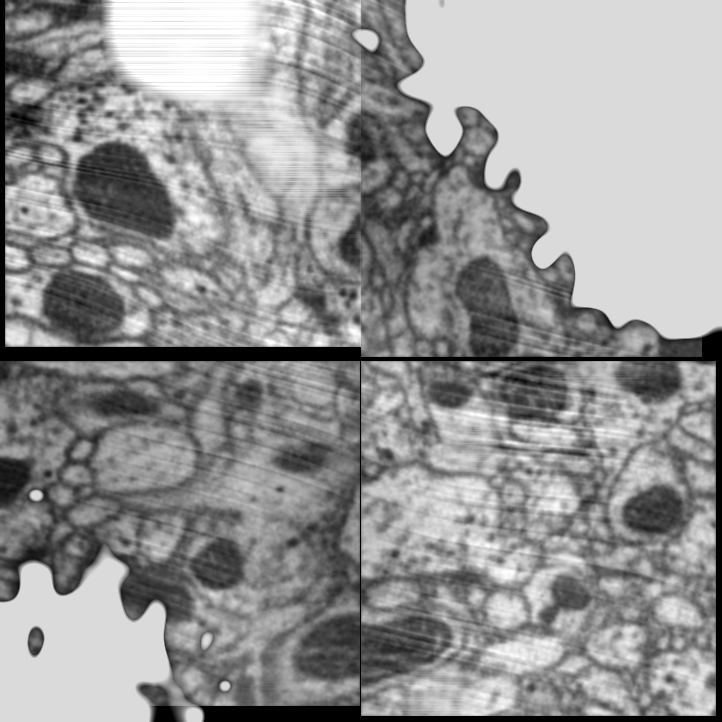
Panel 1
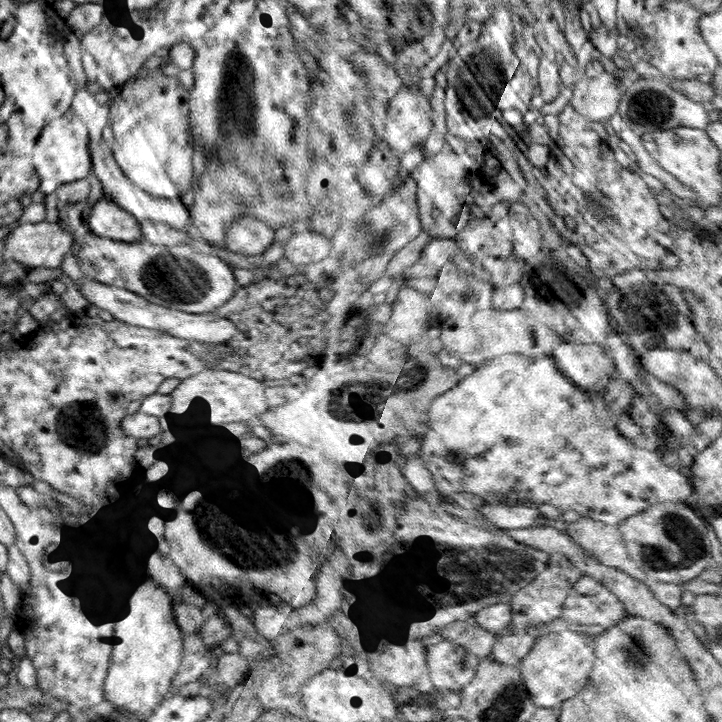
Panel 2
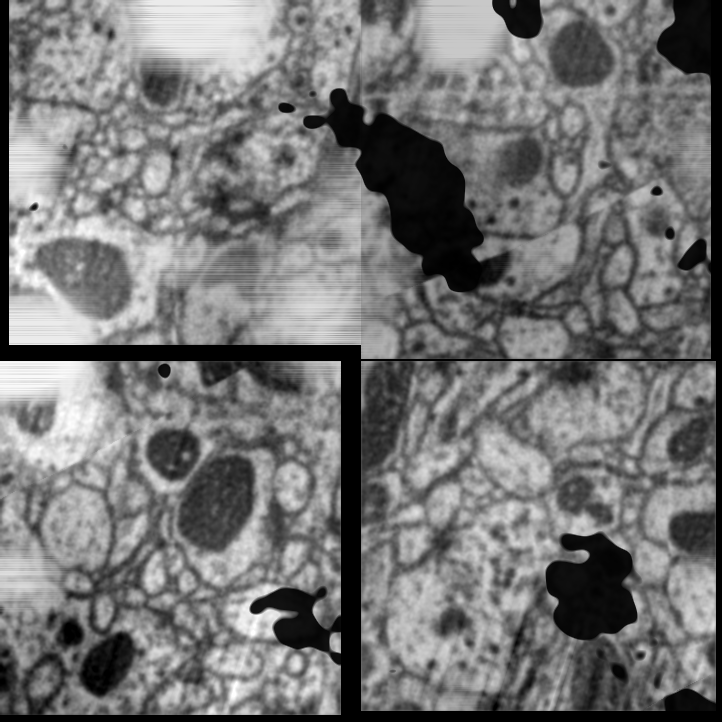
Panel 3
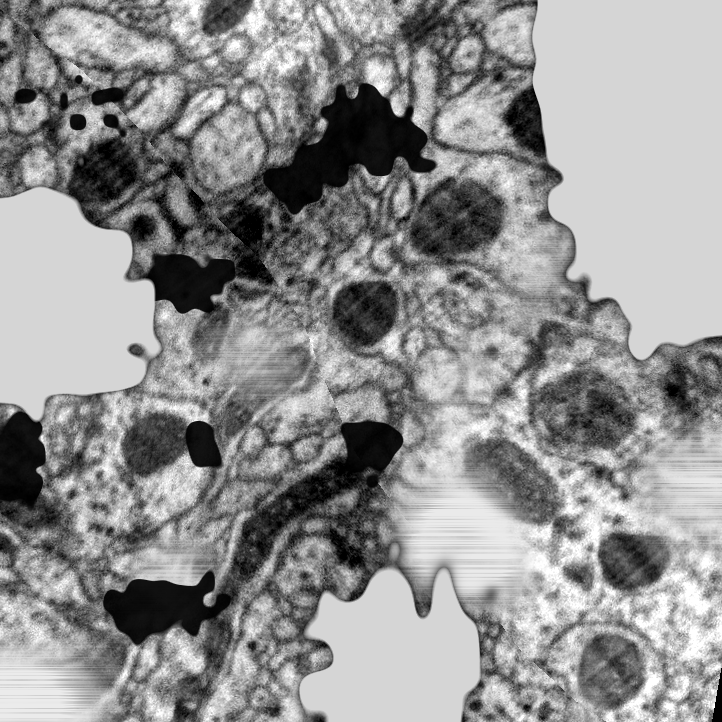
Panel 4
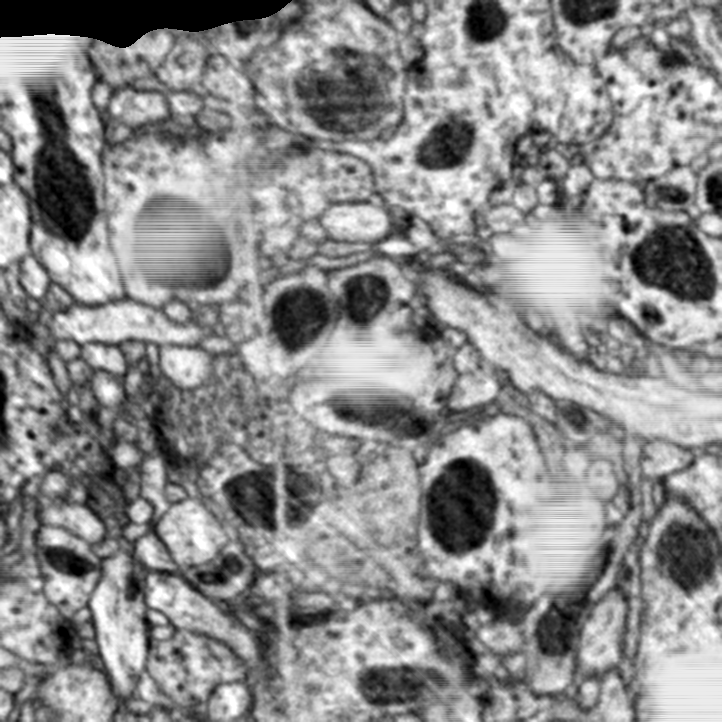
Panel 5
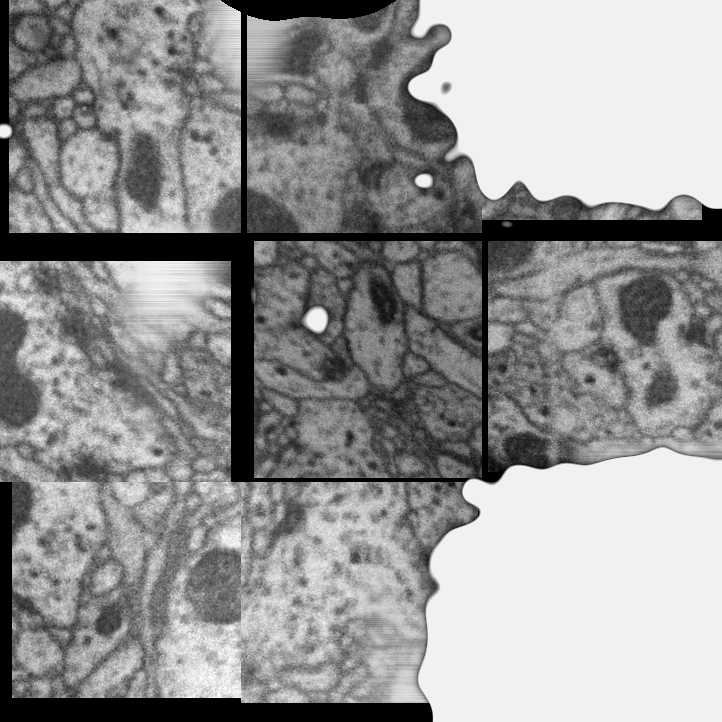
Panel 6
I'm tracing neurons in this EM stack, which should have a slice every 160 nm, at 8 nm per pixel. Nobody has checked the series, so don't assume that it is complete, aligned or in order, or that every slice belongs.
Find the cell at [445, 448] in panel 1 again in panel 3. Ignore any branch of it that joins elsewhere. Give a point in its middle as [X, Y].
[414, 541]

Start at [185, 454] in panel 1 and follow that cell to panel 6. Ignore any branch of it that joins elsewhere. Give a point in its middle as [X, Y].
[453, 292]

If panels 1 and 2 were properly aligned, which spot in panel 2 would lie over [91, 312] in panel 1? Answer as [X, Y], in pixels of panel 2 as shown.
[179, 287]

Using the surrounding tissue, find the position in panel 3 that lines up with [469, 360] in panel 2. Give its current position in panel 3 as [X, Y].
[391, 677]

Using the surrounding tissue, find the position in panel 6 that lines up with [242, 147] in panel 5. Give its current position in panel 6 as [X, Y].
[332, 150]

